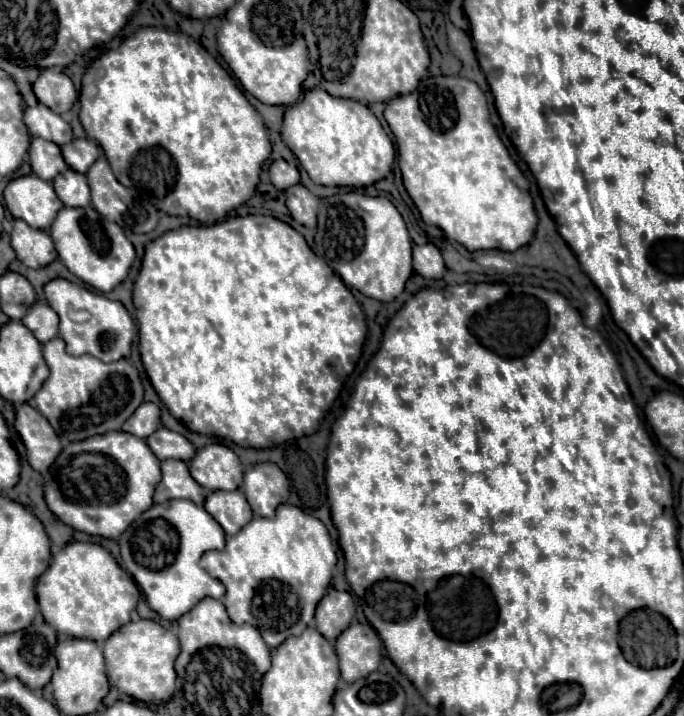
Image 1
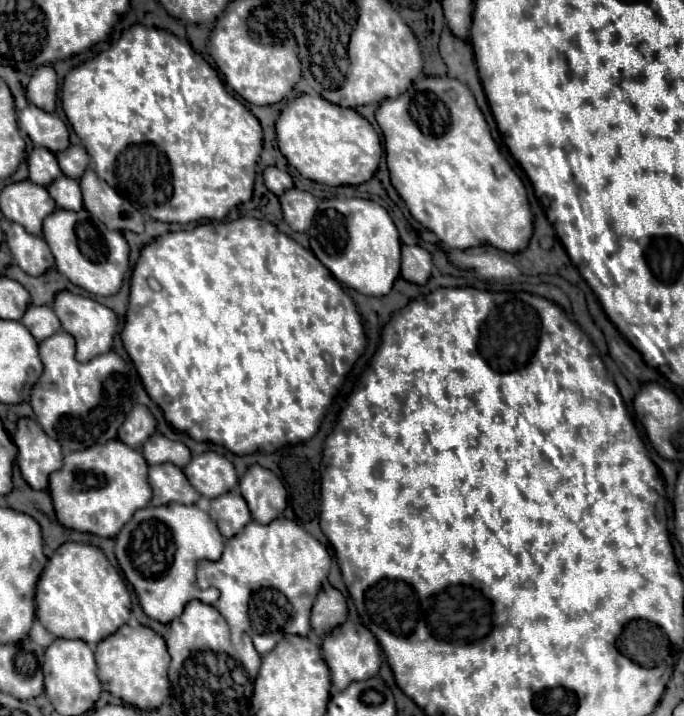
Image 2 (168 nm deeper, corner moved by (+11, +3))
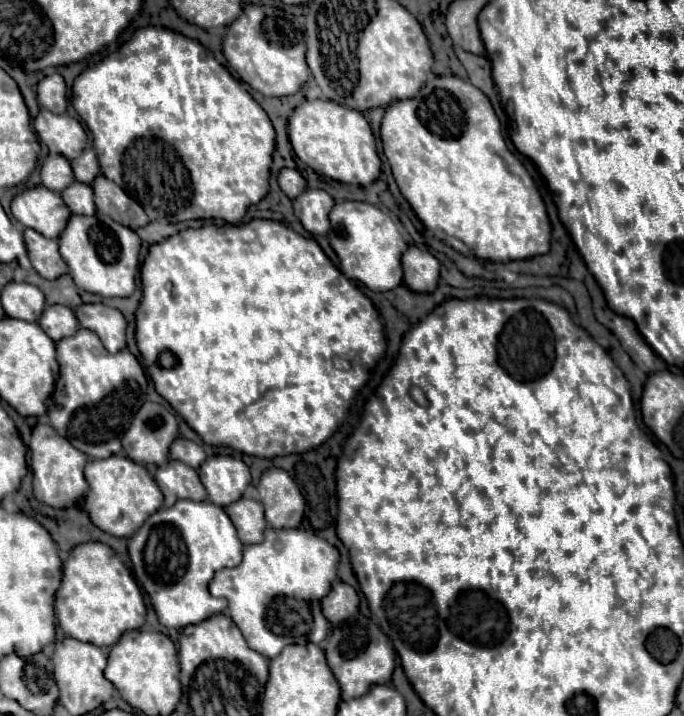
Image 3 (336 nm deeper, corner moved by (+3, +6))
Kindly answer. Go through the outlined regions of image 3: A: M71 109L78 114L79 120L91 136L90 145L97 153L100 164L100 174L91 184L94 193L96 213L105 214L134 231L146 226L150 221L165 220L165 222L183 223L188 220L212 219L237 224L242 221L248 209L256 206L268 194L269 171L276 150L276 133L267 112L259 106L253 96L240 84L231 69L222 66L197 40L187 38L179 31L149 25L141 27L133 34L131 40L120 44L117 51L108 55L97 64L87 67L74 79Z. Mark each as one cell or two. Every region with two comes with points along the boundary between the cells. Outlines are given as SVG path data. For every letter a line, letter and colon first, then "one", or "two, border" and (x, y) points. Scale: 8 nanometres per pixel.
A: two, border (100, 173), (112, 180), (127, 193), (142, 208), (150, 220)

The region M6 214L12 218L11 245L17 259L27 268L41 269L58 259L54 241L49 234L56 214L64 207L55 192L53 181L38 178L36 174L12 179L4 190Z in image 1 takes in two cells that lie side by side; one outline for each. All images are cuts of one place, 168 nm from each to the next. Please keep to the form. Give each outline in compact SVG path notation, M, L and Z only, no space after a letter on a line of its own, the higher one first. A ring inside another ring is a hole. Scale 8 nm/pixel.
M34 173L12 179L3 193L6 214L24 220L36 230L50 231L56 214L64 207L53 181L38 178Z
M12 219L11 245L17 259L27 268L41 269L58 259L49 231L36 230L24 220Z

